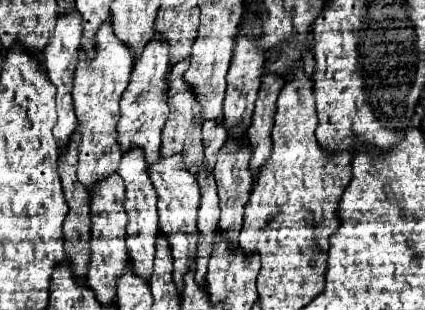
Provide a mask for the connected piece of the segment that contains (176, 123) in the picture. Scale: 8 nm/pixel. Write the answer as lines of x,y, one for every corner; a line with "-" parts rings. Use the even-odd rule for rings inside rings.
190,60
178,62
178,64
170,70
170,76
168,76
168,106
170,106
170,114
168,114
164,132
162,132
160,156
162,156
162,158
168,158
168,156
174,156
174,154
182,154
182,156
184,156
184,160
182,160
182,162
184,162
184,168
186,168
190,174
196,176
198,170
200,170
200,166
202,166
204,152
202,152
202,140
200,140
202,124
194,124
194,118
198,116
196,98
194,98
192,90
188,88
188,84
184,82
184,72
186,72
186,68
188,68
188,62
190,62

